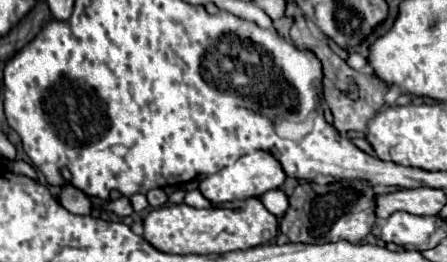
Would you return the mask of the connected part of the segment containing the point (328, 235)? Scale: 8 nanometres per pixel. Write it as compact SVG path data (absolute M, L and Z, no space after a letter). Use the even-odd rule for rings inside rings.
M348 179L330 185L304 183L290 195L290 207L280 219L280 231L292 243L330 243L330 241L350 241L360 243L374 227L374 191L366 181Z

